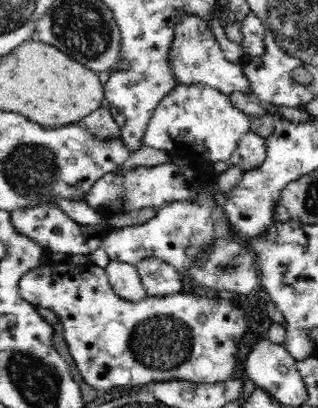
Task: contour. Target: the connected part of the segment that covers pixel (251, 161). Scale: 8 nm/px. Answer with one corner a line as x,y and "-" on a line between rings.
249,130
242,136
228,163
239,166
245,173
258,168
264,162
266,154
265,139

